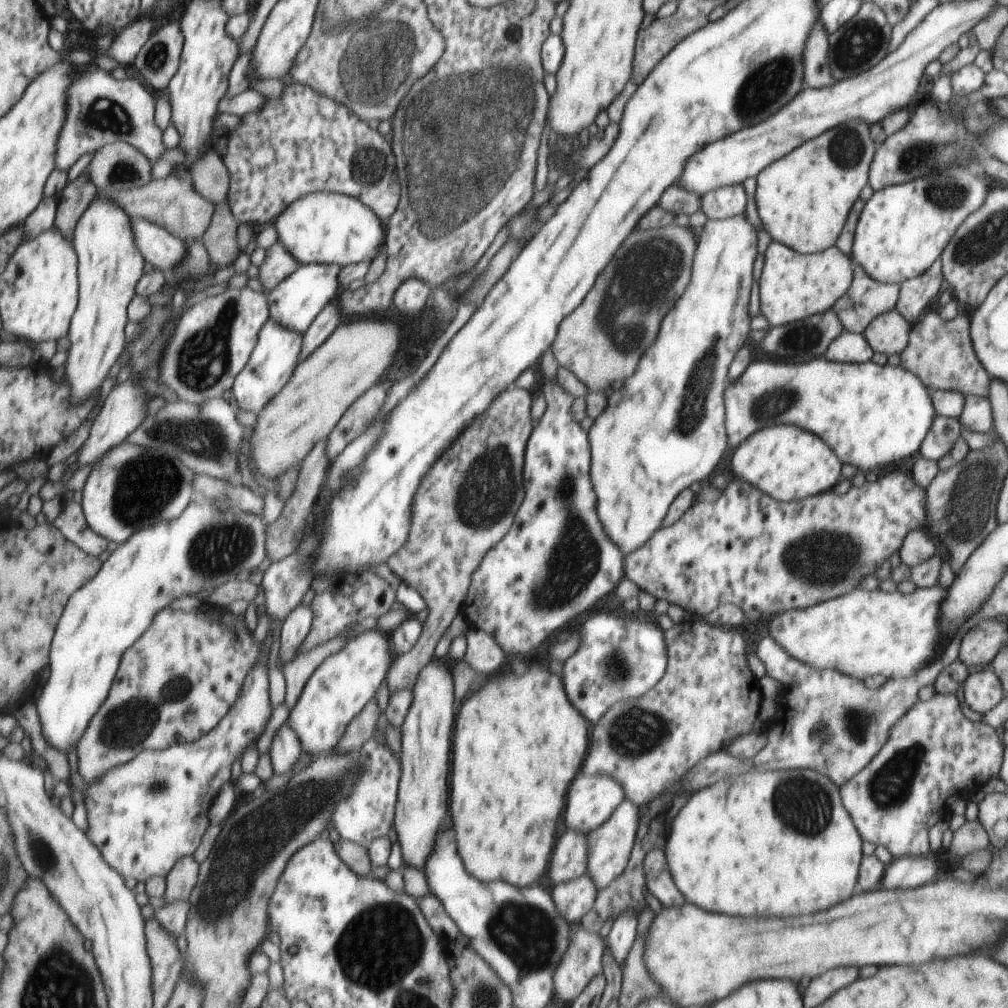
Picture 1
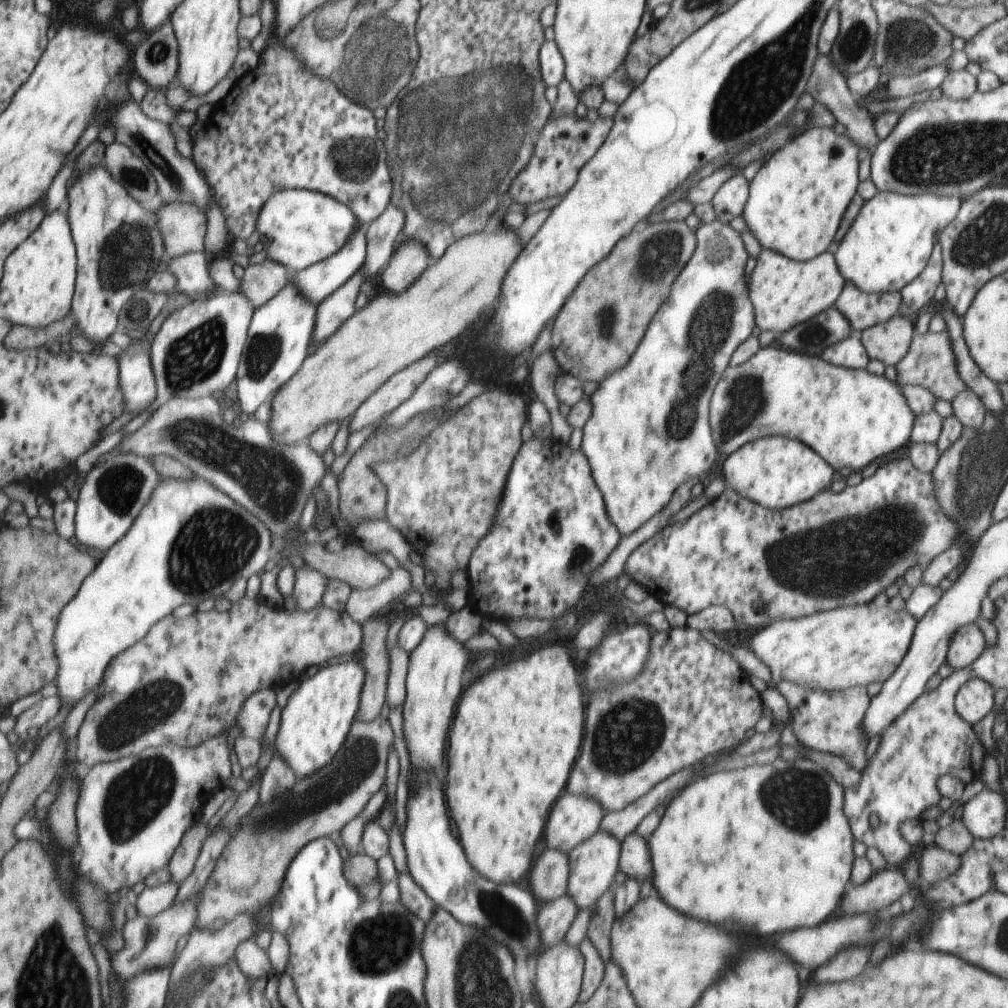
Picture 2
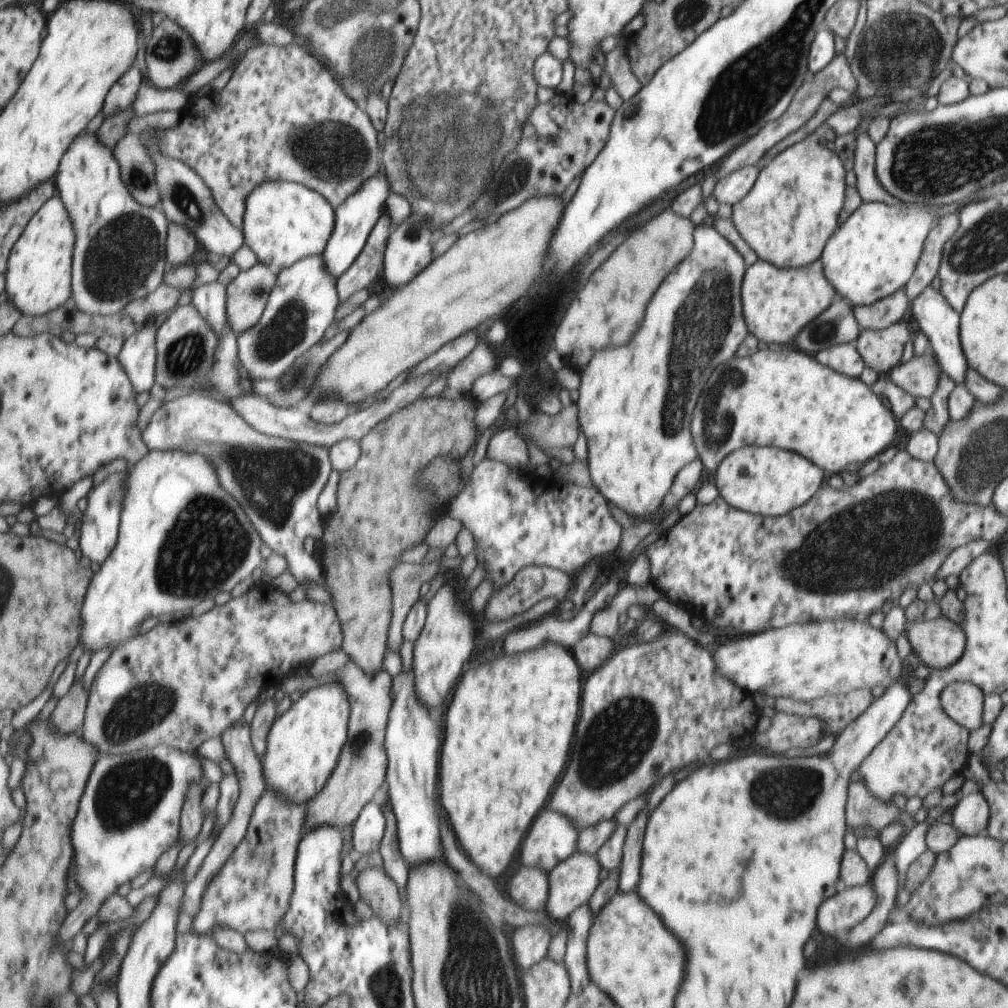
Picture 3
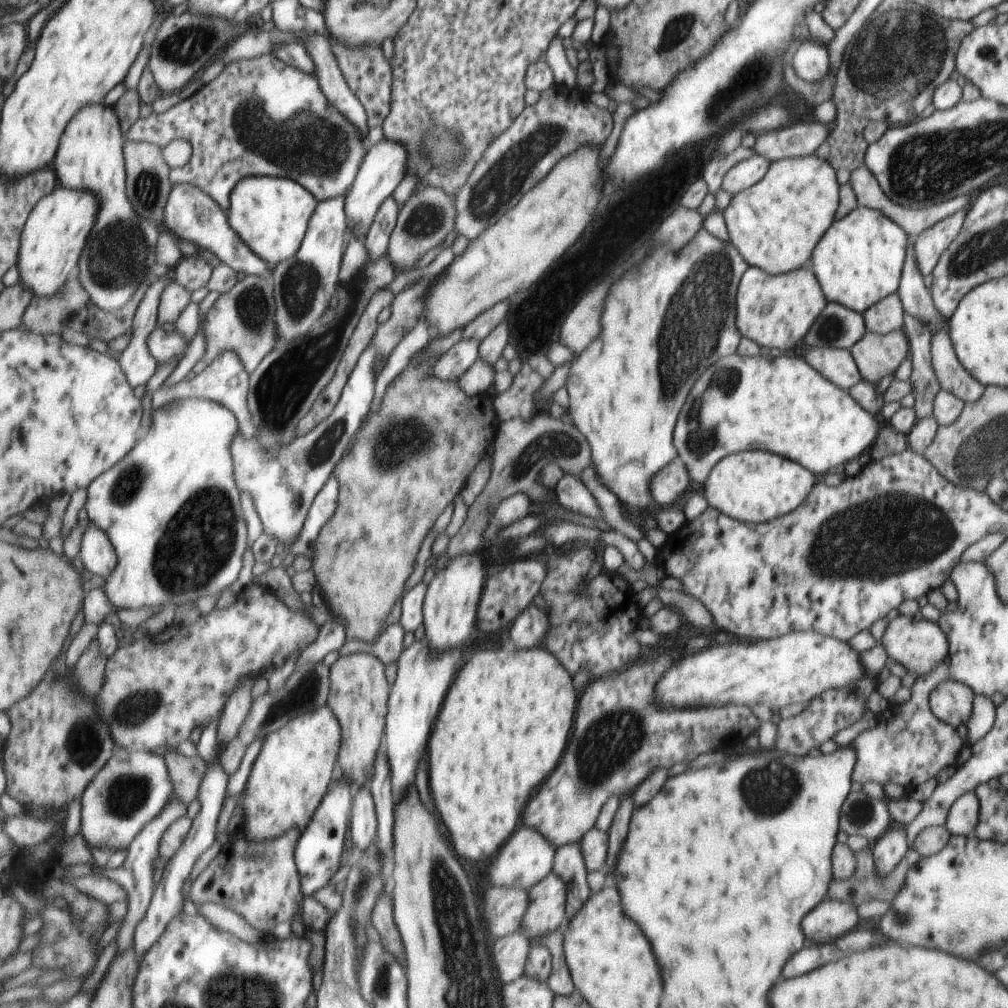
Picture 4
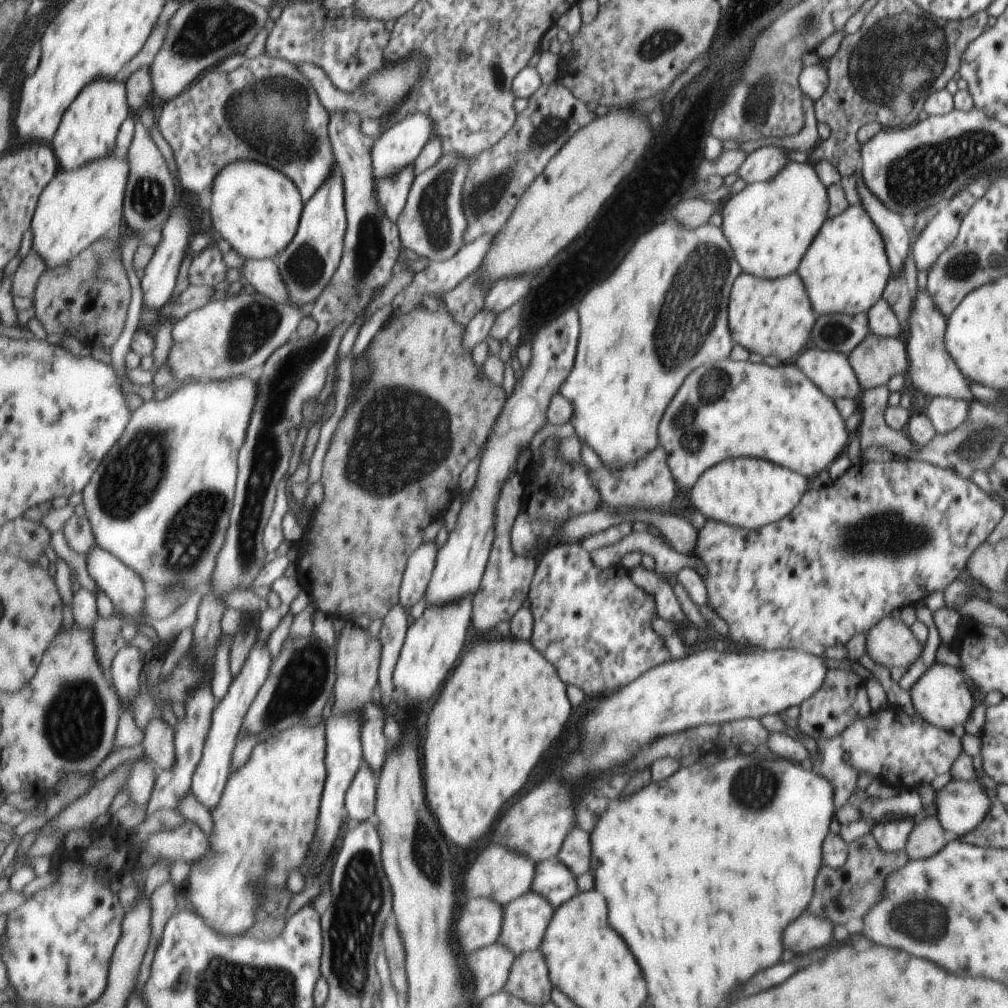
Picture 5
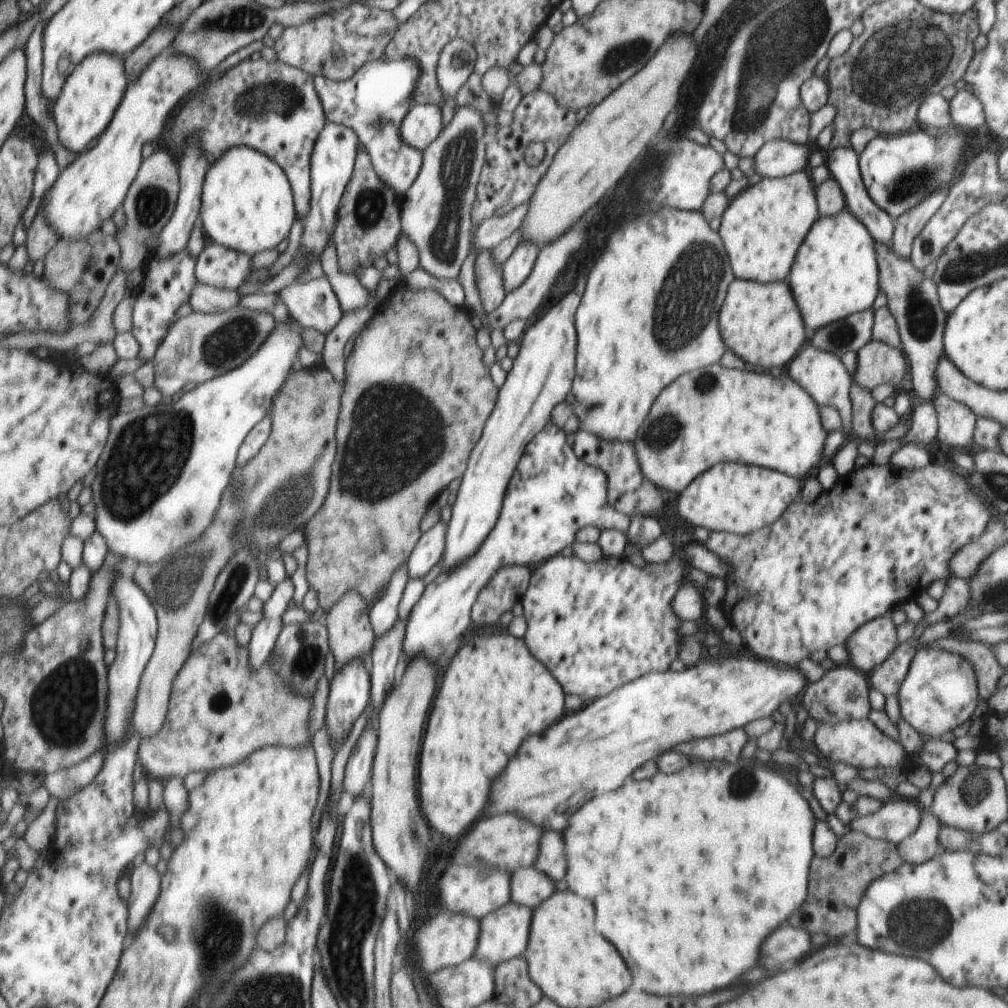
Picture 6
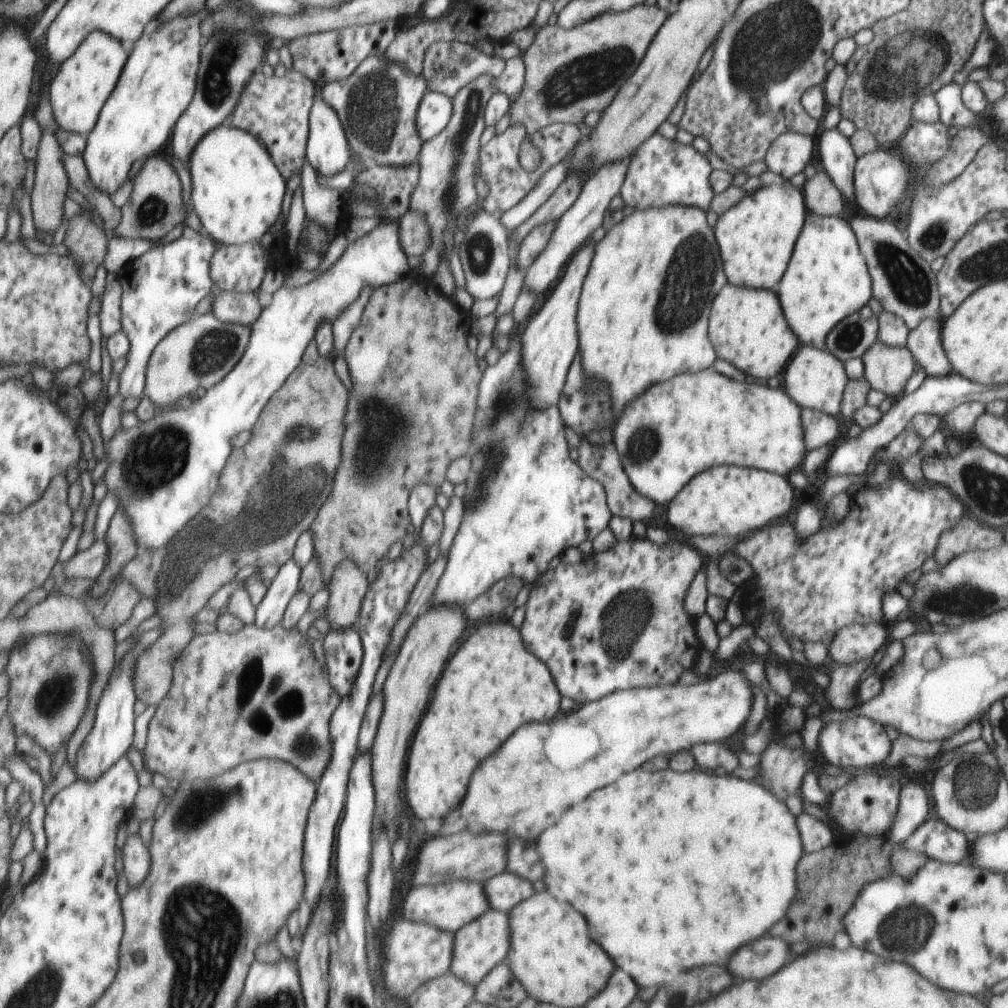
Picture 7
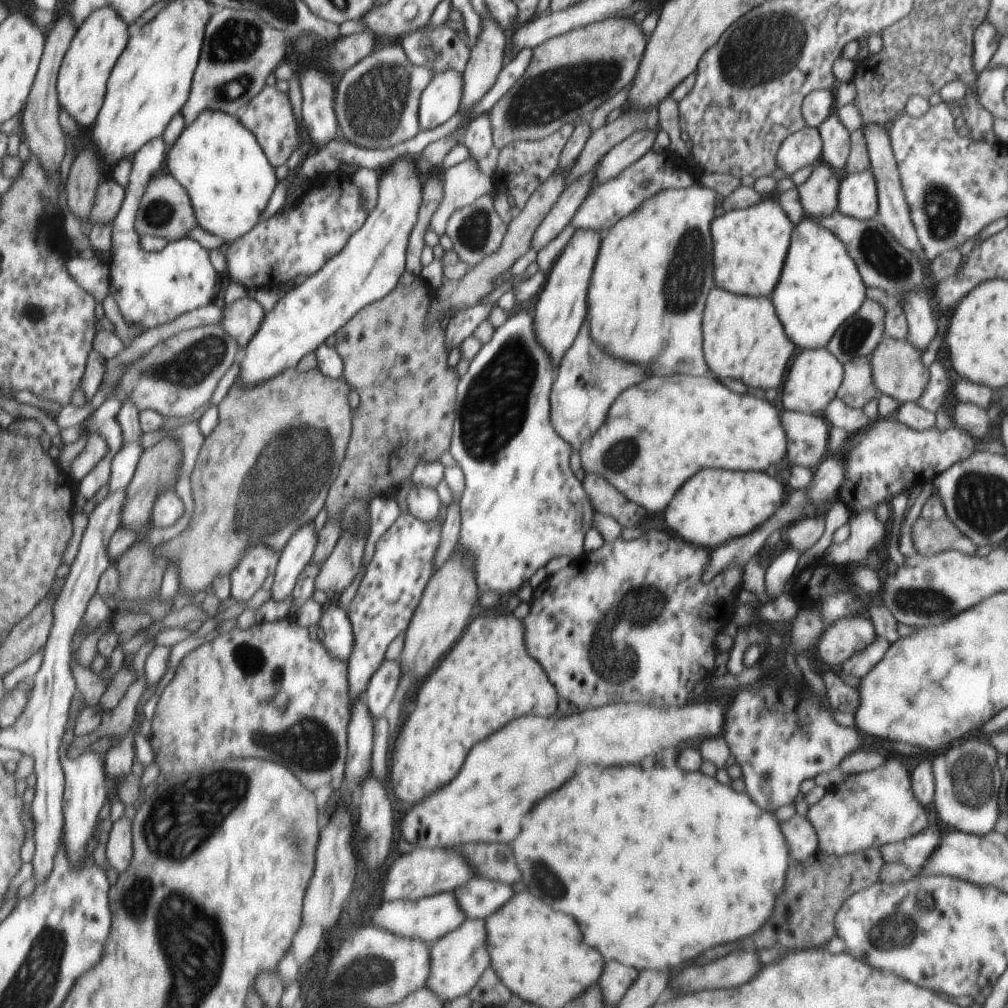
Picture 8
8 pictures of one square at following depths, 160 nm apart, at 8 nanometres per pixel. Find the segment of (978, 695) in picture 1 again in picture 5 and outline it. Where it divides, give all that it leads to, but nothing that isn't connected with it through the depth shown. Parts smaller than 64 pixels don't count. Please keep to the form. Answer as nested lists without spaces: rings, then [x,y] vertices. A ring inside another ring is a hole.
[[[934,661],[908,690],[914,712],[927,724],[934,724],[945,731],[963,724],[969,716],[969,710],[974,707],[974,699],[971,698],[965,679],[960,668]]]

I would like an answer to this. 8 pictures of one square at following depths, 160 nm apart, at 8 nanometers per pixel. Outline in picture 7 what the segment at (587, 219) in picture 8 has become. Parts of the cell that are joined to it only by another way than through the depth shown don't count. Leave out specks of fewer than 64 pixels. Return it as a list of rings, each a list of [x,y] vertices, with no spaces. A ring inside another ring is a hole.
[[[655,132],[630,156],[618,194],[623,204],[633,208],[634,211],[667,205],[704,209],[710,205],[710,200],[715,195],[709,184],[708,176],[711,171],[704,154],[693,150],[691,145],[666,139]]]

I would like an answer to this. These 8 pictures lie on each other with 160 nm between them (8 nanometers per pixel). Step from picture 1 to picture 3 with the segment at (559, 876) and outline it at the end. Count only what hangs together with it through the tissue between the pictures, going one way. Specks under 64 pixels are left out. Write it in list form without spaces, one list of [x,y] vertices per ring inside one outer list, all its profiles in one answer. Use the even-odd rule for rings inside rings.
[[[535,867],[519,868],[509,880],[505,896],[523,910],[543,911],[548,898],[548,876],[546,874]]]

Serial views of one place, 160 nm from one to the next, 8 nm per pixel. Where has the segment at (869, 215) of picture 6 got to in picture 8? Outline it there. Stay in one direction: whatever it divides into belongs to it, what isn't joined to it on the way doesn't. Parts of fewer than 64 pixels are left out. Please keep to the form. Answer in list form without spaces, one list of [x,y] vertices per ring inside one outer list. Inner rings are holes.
[[[834,111],[816,129],[822,142],[821,162],[842,174],[850,147],[850,133]]]

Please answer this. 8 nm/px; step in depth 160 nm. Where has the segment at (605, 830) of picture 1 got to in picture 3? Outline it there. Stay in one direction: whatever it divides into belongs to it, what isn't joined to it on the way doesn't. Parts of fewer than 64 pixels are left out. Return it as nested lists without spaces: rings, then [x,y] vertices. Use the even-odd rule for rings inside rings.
[[[571,854],[563,862],[557,864],[553,870],[549,871],[548,876],[548,898],[544,904],[545,914],[552,920],[561,924],[571,912],[575,911],[580,904],[587,903],[589,897],[596,890],[599,884],[599,861],[595,855]]]

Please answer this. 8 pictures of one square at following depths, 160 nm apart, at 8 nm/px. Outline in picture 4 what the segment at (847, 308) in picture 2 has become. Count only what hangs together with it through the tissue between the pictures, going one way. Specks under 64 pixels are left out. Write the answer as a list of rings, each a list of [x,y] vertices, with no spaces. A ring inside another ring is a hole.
[[[893,293],[872,304],[872,307],[864,312],[864,319],[869,332],[884,335],[902,327],[902,314],[899,297]]]

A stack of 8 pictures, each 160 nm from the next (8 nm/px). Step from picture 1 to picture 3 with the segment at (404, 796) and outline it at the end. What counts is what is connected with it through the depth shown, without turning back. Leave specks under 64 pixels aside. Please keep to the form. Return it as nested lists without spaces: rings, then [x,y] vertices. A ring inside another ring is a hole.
[[[441,585],[426,603],[426,617],[414,640],[412,668],[416,697],[426,707],[441,706],[445,694],[455,686],[461,674],[461,664],[467,660],[473,648],[475,624],[465,606],[457,602],[455,592],[449,586]]]

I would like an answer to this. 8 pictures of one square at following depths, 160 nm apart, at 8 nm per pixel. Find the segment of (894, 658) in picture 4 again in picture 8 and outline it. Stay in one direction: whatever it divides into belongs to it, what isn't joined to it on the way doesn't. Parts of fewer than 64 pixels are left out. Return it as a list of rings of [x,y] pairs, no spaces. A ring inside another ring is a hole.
[[[857,613],[825,626],[814,644],[815,652],[825,664],[837,667],[875,638],[872,621]]]

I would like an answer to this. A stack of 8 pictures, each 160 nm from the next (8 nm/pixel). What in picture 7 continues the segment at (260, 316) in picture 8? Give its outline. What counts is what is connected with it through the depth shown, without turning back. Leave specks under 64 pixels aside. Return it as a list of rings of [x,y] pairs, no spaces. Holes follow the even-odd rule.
[[[219,291],[212,306],[212,312],[219,320],[246,327],[251,327],[264,309],[260,297],[253,292]]]

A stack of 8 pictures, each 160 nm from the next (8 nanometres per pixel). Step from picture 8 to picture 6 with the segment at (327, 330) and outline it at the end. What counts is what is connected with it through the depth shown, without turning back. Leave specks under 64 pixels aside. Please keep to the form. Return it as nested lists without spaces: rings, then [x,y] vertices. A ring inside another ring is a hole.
[[[290,313],[288,316],[289,320],[277,323],[263,346],[239,368],[190,387],[159,406],[145,404],[136,411],[117,413],[113,417],[108,443],[91,485],[97,512],[96,528],[106,538],[109,551],[121,558],[132,558],[137,564],[157,564],[169,560],[173,552],[197,540],[210,527],[230,488],[241,445],[256,424],[268,415],[276,394],[298,367],[299,352],[304,346],[303,327]]]

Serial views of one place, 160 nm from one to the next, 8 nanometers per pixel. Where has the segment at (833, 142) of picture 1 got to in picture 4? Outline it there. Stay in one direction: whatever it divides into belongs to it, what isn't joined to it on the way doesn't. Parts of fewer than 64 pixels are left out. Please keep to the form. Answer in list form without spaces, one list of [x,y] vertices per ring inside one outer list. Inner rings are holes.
[[[811,154],[770,161],[765,176],[749,188],[735,193],[721,210],[728,241],[748,261],[750,267],[761,269],[769,276],[780,275],[809,263],[810,254],[821,235],[833,222],[837,208],[837,182],[835,172],[823,159]]]

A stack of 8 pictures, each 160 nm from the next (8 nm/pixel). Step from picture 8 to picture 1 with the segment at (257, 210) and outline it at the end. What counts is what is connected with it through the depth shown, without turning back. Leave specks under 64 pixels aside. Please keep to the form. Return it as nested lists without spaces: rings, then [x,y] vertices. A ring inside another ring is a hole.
[[[316,192],[291,203],[274,222],[277,241],[292,253],[301,265],[326,264],[347,267],[374,258],[384,243],[385,224],[362,200],[343,193]]]

